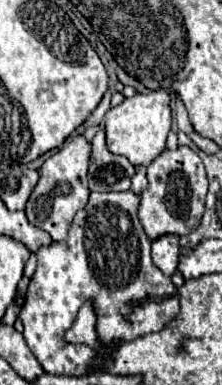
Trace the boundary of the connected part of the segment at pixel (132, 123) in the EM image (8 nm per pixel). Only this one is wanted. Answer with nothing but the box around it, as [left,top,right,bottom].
[105,89,173,167]

